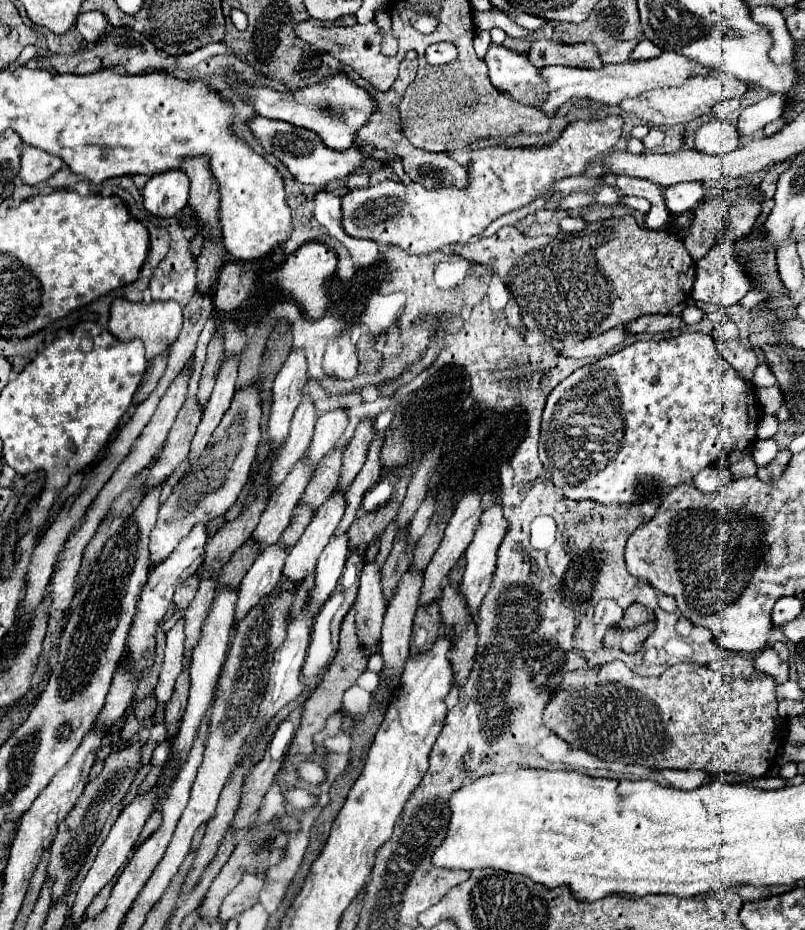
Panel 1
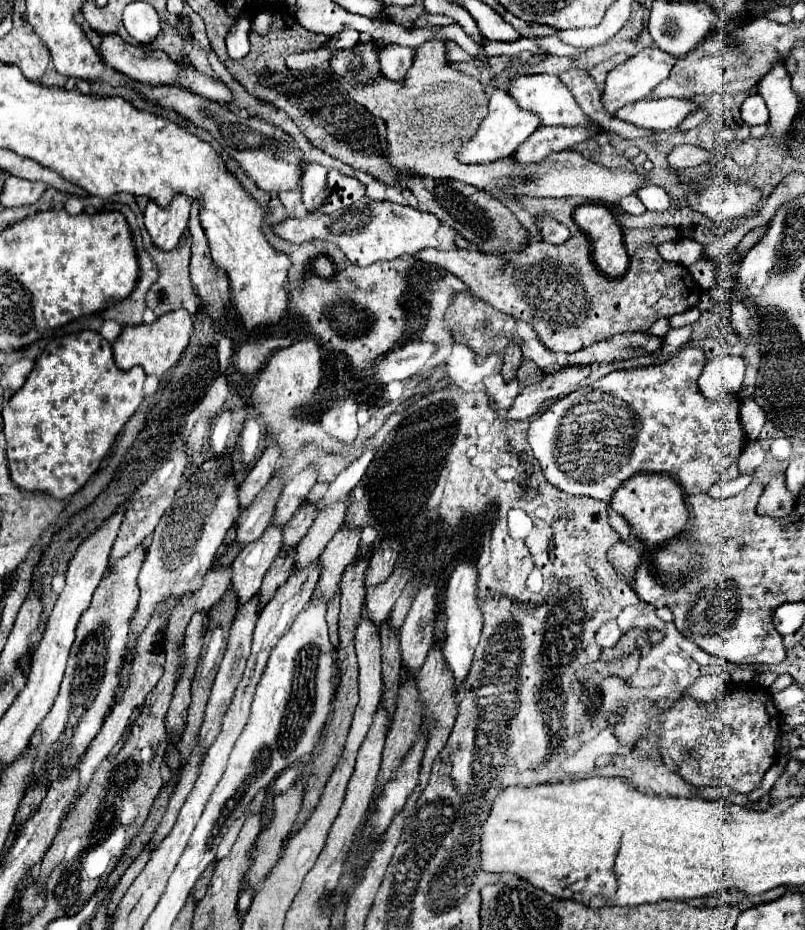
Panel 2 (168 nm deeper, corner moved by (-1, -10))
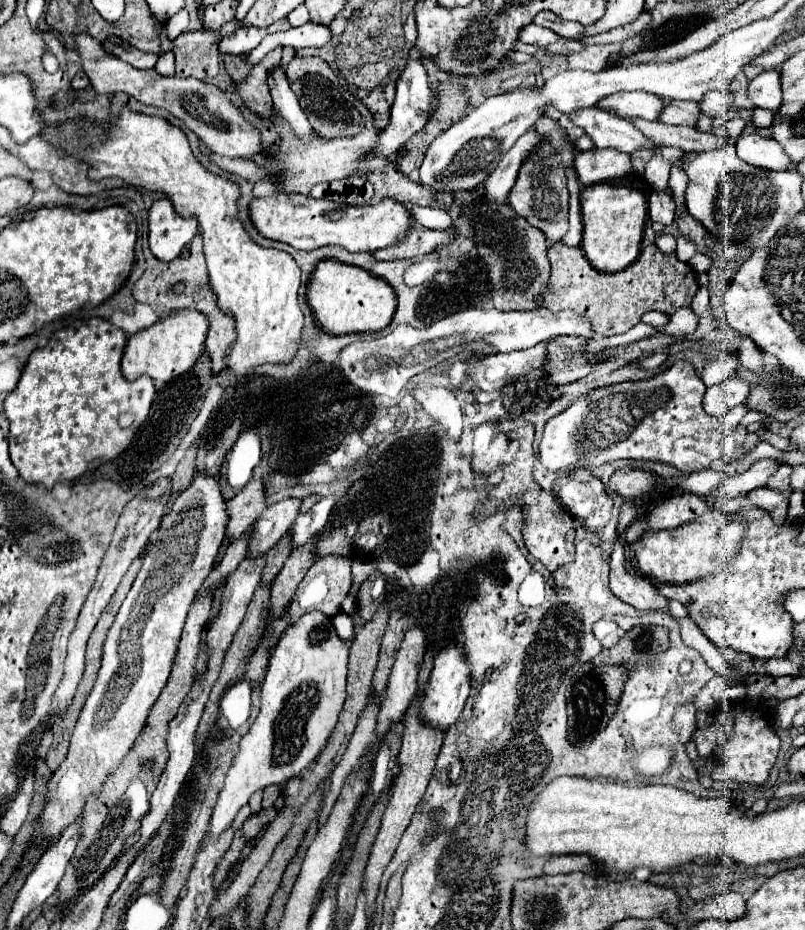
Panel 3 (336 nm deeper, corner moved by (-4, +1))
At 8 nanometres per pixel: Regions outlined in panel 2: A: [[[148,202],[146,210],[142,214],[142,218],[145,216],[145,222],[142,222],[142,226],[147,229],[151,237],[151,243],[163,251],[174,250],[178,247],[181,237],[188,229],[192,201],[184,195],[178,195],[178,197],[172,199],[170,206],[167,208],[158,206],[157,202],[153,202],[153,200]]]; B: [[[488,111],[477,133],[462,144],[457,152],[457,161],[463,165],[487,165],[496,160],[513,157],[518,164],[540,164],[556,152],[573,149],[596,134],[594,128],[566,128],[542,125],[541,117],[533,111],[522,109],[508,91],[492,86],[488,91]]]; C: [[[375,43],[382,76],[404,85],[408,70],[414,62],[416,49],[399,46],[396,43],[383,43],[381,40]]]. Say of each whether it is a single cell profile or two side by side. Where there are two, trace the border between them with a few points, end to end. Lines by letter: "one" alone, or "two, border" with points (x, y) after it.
A: one
B: two, border (542, 125), (513, 152), (512, 156)
C: one

